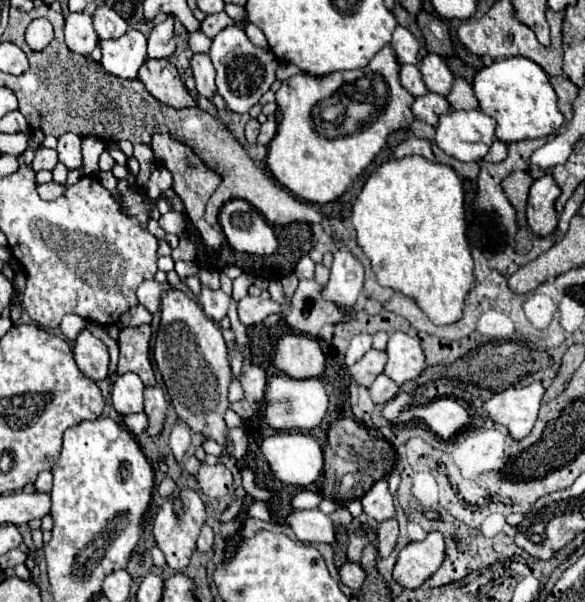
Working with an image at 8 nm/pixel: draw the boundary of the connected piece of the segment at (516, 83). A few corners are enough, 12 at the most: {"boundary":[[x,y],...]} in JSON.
{"boundary":[[524,56],[474,78],[480,110],[510,144],[556,134],[548,74]]}

